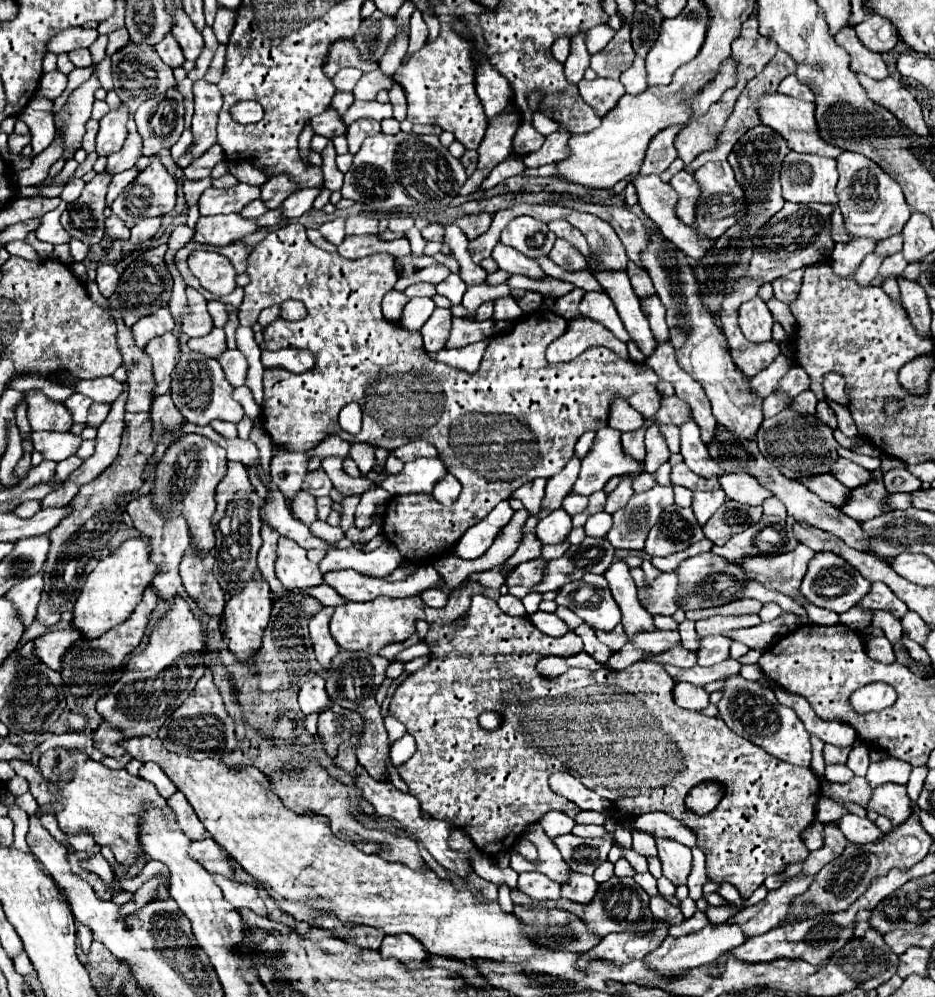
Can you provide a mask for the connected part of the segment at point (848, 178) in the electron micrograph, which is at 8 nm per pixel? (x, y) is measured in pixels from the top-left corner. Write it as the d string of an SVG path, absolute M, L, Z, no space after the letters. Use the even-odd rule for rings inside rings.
M844 151L836 159L836 163L840 173L840 181L836 187L836 193L840 197L838 207L844 215L846 231L850 231L852 237L872 237L878 241L900 233L910 217L910 207L898 183L880 165L860 153Z

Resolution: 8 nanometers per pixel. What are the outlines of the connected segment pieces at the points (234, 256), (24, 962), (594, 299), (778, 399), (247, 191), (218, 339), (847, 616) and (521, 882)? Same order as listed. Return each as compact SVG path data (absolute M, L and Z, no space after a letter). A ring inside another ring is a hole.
M232 243L232 245L228 245L228 247L214 247L218 253L222 253L222 255L226 255L230 261L234 261L236 265L242 265L242 267L246 267L246 259L248 259L248 253L246 253L246 249L244 247L240 247L238 243Z
M26 953L18 955L18 959L14 961L14 965L16 965L16 971L18 971L20 975L24 975L24 977L28 977L28 975L34 973L34 967L32 967L32 963L30 963L30 959L28 959Z
M586 293L580 303L580 313L584 317L590 317L592 321L602 323L608 331L612 331L622 342L631 340L626 329L622 327L622 321L618 319L614 303L610 303L610 297L606 293Z
M772 393L770 397L764 399L764 417L774 417L776 413L780 413L782 409L788 407L788 399L784 395L778 395L778 393Z
M240 183L230 189L206 189L198 201L200 215L220 215L238 213L250 203L250 199L260 197L260 187Z
M212 329L210 335L206 337L198 337L198 339L190 339L188 347L196 353L202 353L210 359L218 359L224 351L226 351L226 335L224 329Z
M852 607L848 611L839 614L840 623L844 623L846 627L854 629L854 631L862 631L870 625L870 613L862 611L860 607Z
M526 871L518 877L518 889L528 893L532 899L558 899L560 897L560 885L554 883L550 877L546 877L540 871Z

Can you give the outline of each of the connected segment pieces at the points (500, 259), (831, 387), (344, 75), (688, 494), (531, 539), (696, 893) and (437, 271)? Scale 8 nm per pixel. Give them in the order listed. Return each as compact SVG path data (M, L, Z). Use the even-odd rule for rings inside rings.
M498 243L494 247L492 257L498 263L498 267L508 271L508 273L520 273L520 275L526 275L530 279L544 279L546 277L546 273L542 271L542 267L538 265L536 259L530 259L530 257L522 255L514 247L506 247L506 245Z
M826 373L824 375L824 393L828 399L836 401L836 403L842 403L846 405L846 393L840 389L840 375L834 375L834 373Z
M340 69L340 71L334 75L332 83L334 83L334 87L336 87L338 91L352 91L354 85L356 85L356 81L358 81L360 77L362 77L362 71L360 71L360 69Z
M680 485L674 487L674 497L676 497L676 505L680 505L680 507L690 507L690 503L692 503L692 491L684 489Z
M528 533L528 535L522 537L516 553L514 553L508 561L504 561L502 567L504 567L504 569L506 569L506 567L508 567L508 569L514 569L514 567L516 567L518 563L522 563L522 561L532 561L532 559L540 557L540 549L542 549L542 545L538 545L536 535L534 535L534 533Z
M698 847L692 849L692 871L687 879L690 889L690 899L698 901L702 897L702 885L706 883L706 869L704 869L704 853Z
M434 263L434 265L430 265L430 267L426 267L426 269L420 269L420 271L416 271L412 277L400 277L398 279L398 283L396 283L396 289L398 291L402 291L402 289L406 289L406 285L412 285L412 283L418 283L418 281L426 281L426 283L438 283L438 281L444 281L446 277L450 275L450 269L448 267L444 267L444 265L440 265L440 263Z

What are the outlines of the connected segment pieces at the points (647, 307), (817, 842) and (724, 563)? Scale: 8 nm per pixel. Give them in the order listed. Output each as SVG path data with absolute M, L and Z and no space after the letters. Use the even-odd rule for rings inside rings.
M654 293L650 297L644 297L640 299L640 305L642 305L642 311L650 323L650 329L656 337L656 341L660 343L662 339L668 339L668 325L666 325L666 309L660 301L660 297Z
M814 821L814 823L802 833L802 839L804 839L804 843L806 843L806 847L808 847L810 851L822 847L822 827L824 827L824 825L822 825L820 821Z
M702 553L702 555L696 555L696 557L690 557L686 559L678 569L676 569L678 577L680 577L680 583L682 587L678 589L678 593L682 595L682 599L678 601L680 607L686 611L686 609L704 609L704 607L716 607L716 605L724 605L724 603L730 603L730 601L736 601L736 599L744 599L744 597L750 597L750 599L758 599L762 603L778 603L784 611L792 611L792 613L798 613L802 617L802 623L806 625L808 619L806 619L806 611L802 607L798 607L794 603L792 597L786 597L784 593L776 591L776 589L770 589L766 587L764 583L758 583L754 579L748 577L748 573L730 563L728 559L724 557L718 557L714 553Z

